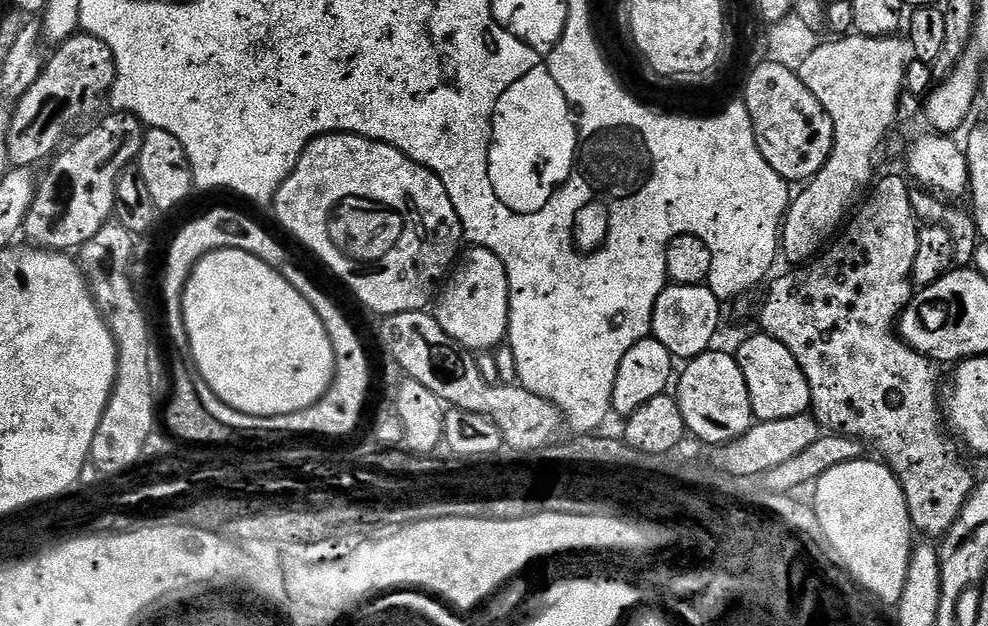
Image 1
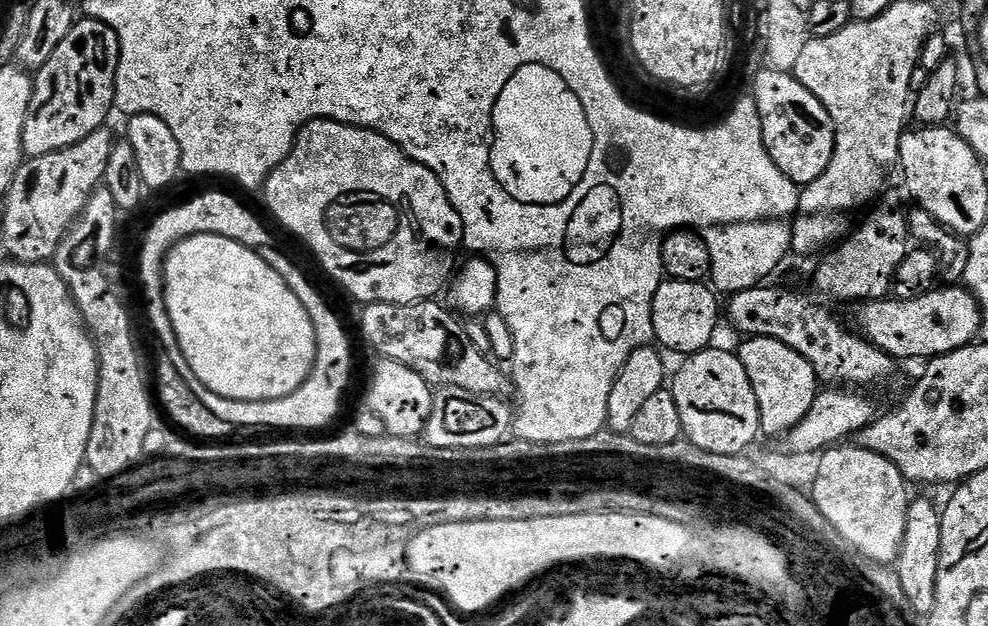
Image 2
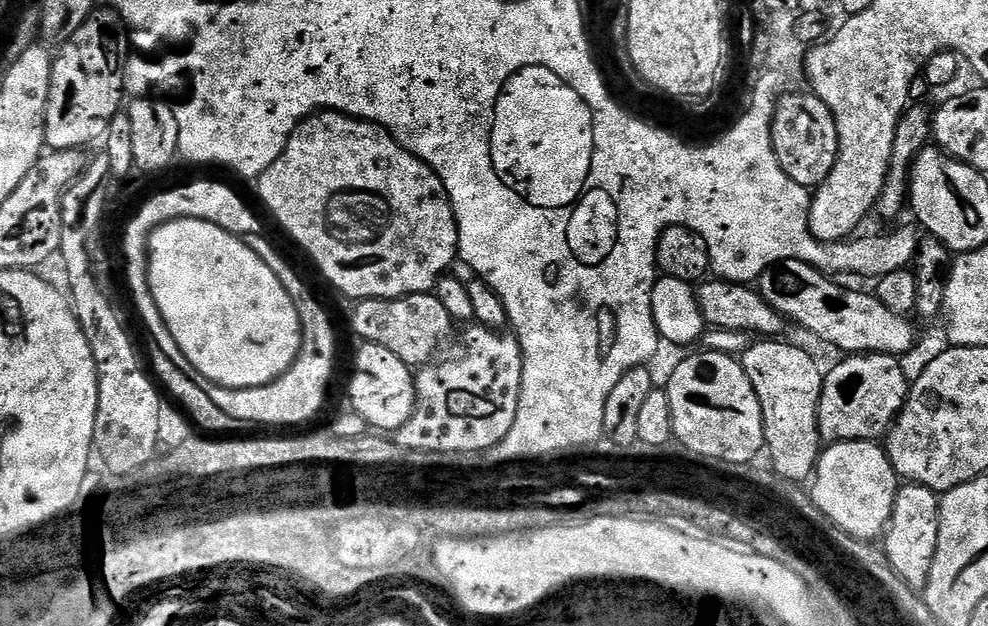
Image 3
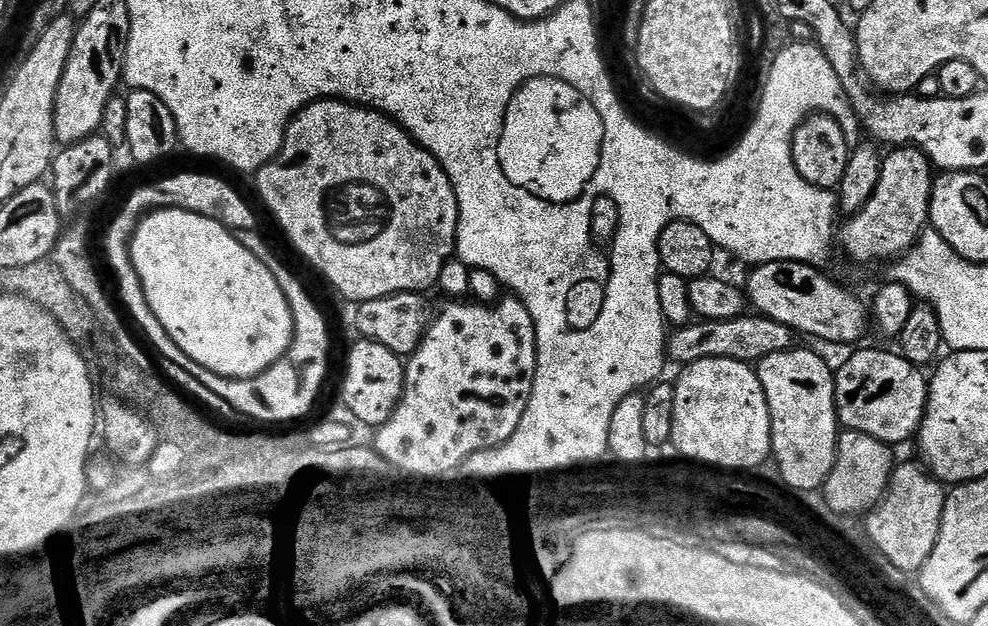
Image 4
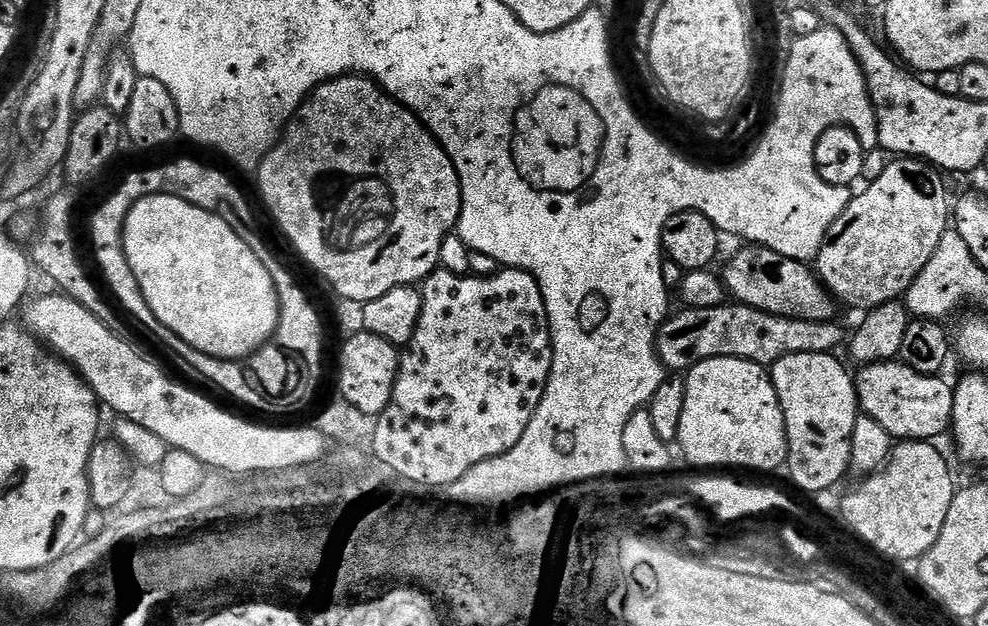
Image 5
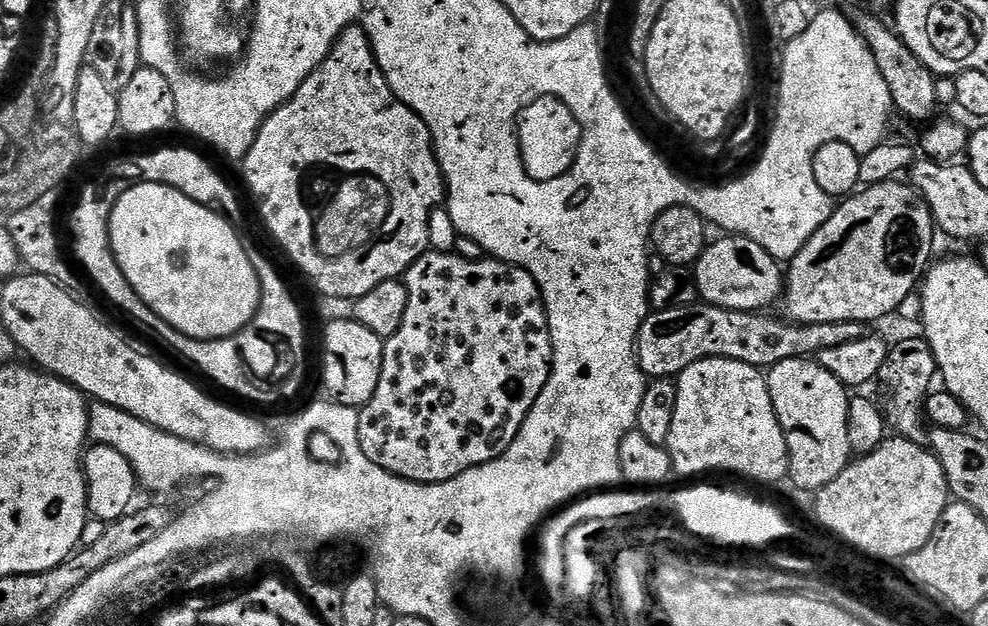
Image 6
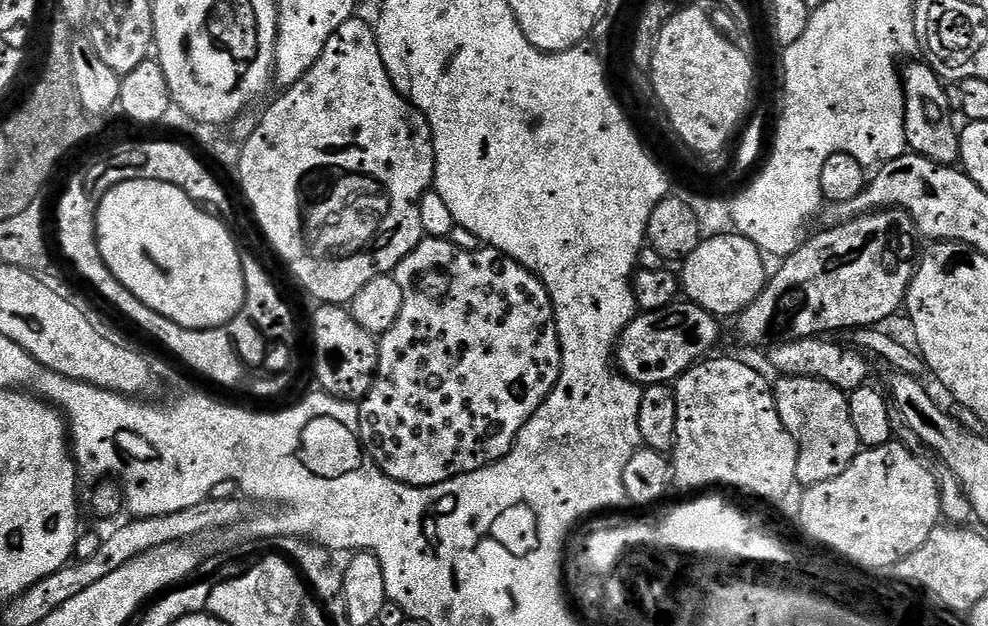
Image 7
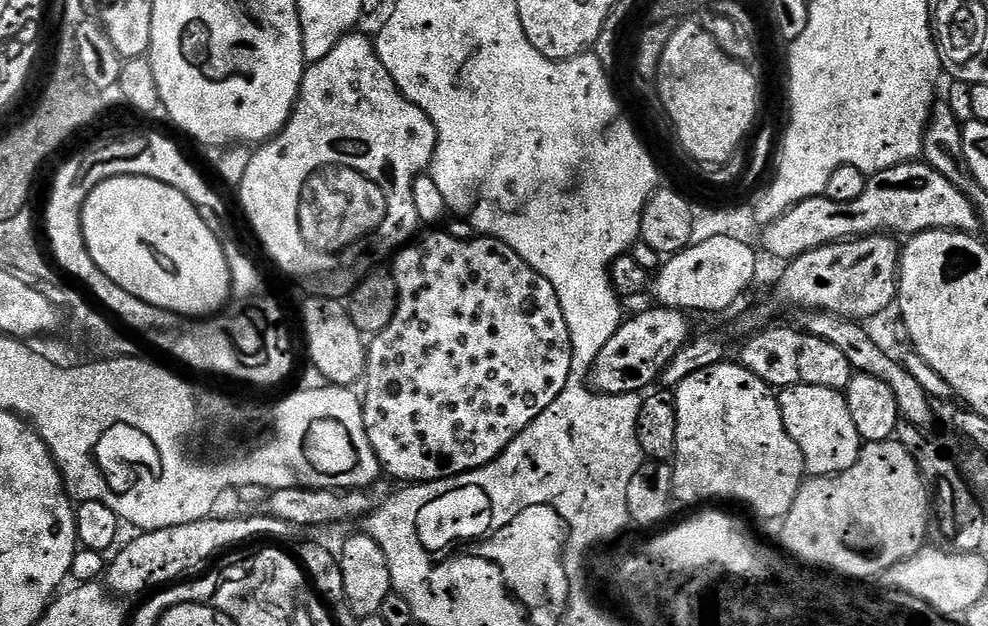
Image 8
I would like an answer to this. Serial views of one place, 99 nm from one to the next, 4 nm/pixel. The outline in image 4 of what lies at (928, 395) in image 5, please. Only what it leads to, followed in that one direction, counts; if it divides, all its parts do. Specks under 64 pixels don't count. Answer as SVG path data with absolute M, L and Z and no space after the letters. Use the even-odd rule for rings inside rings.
M864 348L835 371L835 400L839 425L897 446L919 433L928 401L927 377L898 352ZM893 352L893 353L892 353Z

